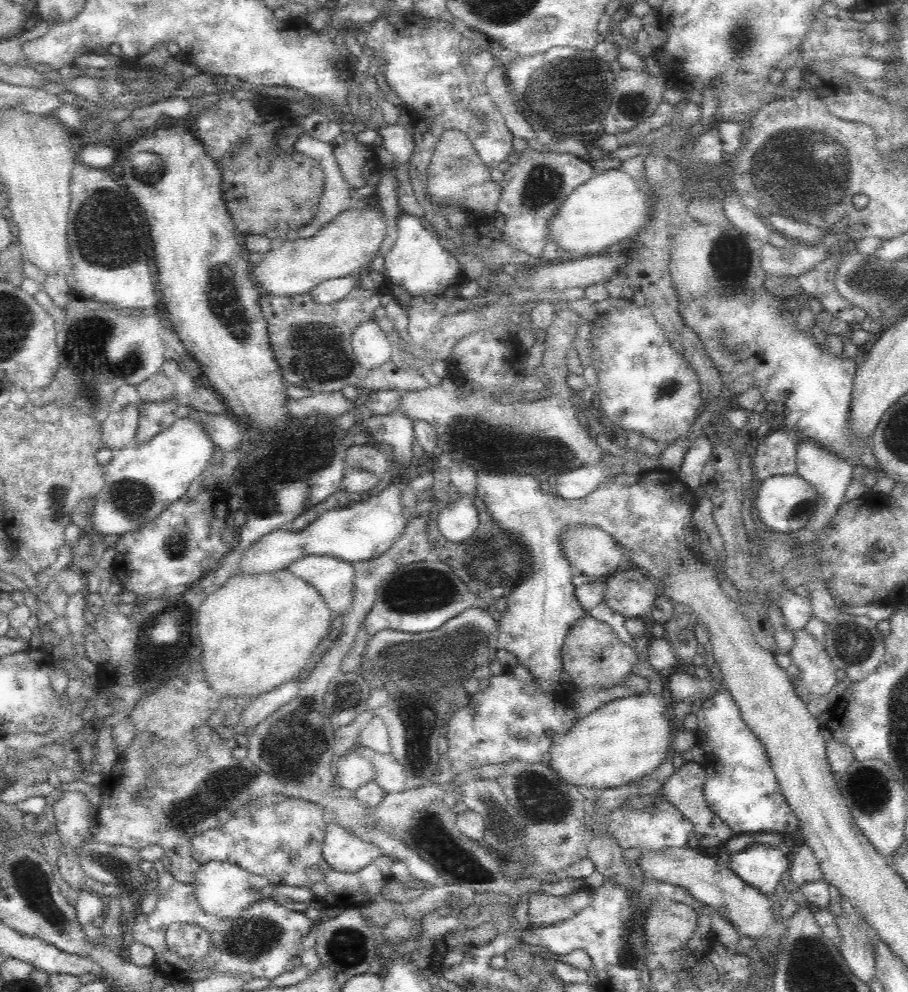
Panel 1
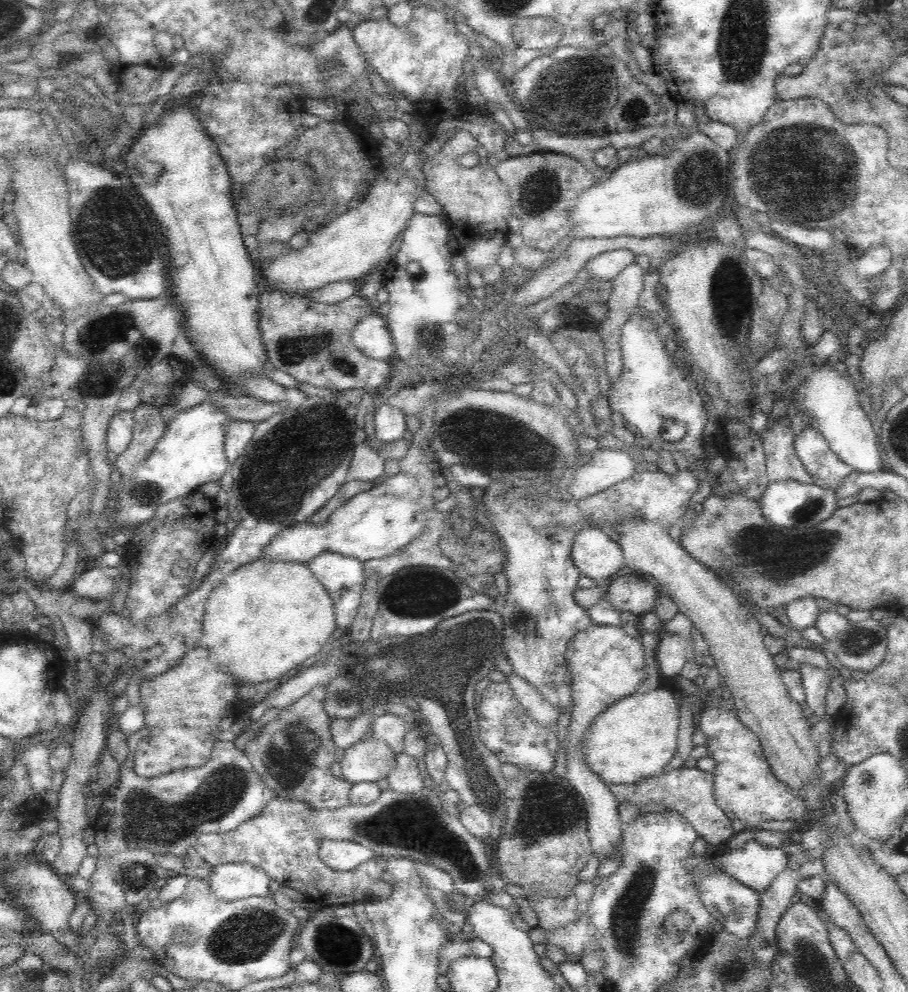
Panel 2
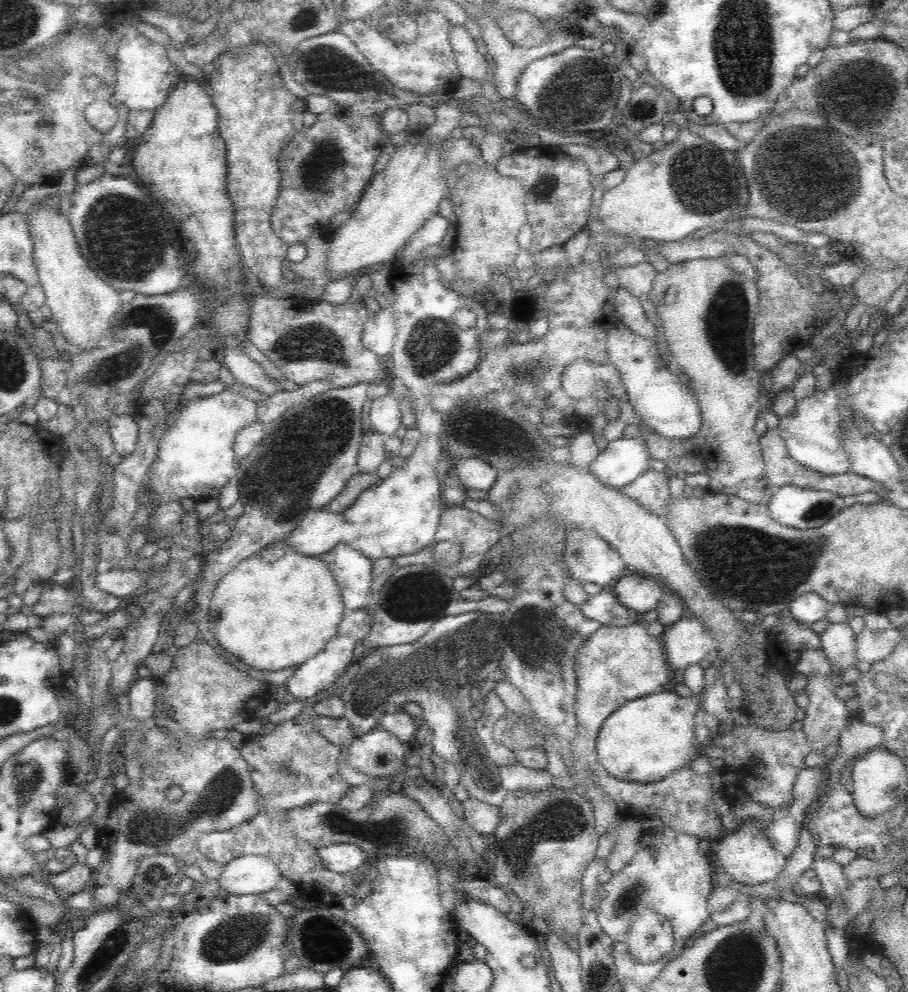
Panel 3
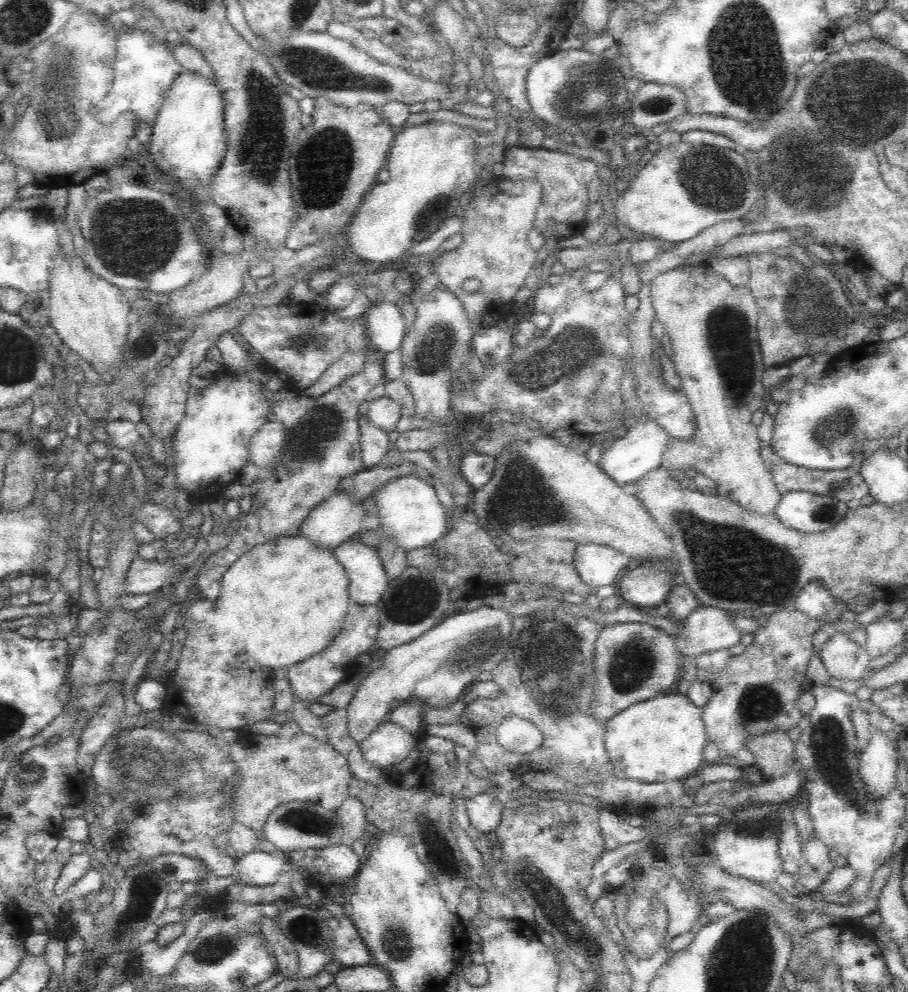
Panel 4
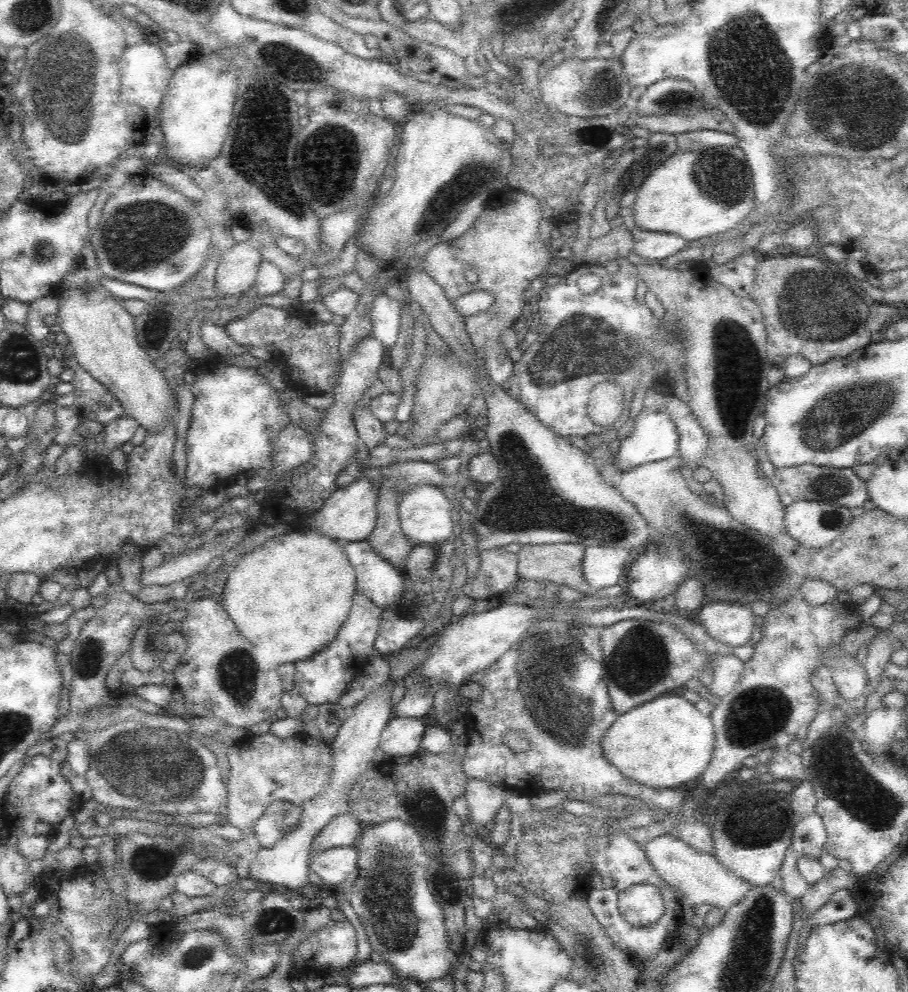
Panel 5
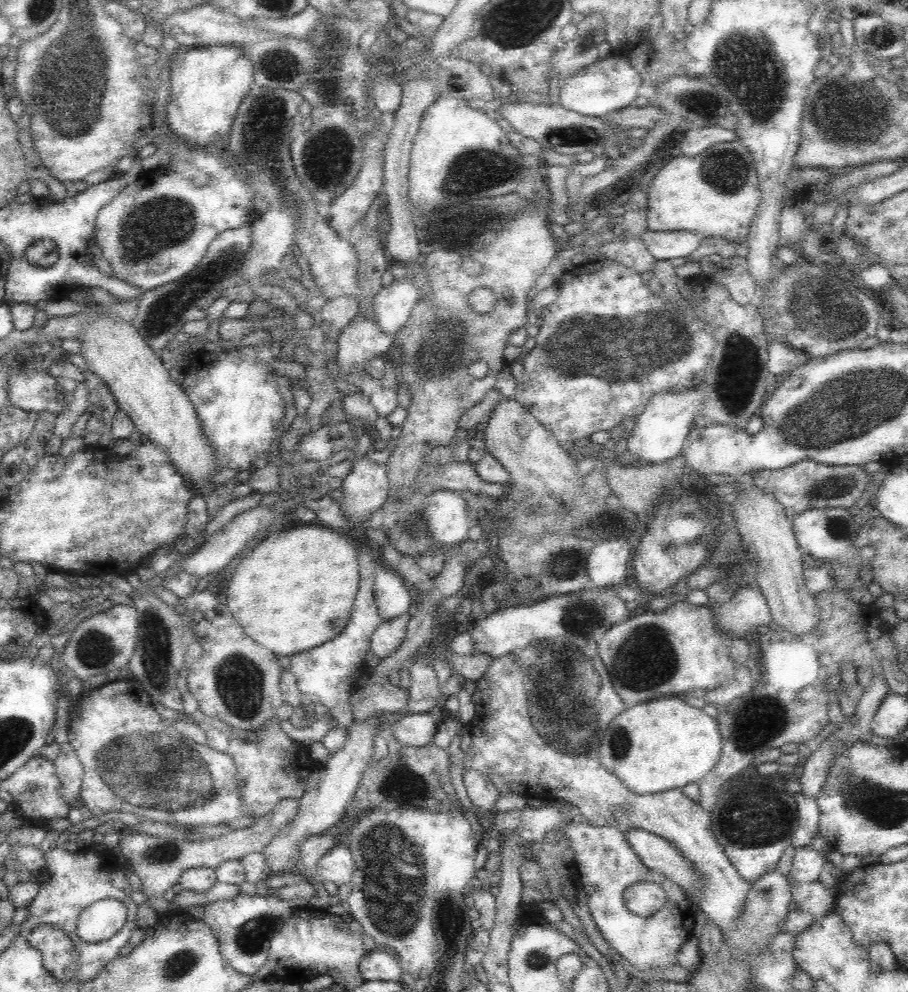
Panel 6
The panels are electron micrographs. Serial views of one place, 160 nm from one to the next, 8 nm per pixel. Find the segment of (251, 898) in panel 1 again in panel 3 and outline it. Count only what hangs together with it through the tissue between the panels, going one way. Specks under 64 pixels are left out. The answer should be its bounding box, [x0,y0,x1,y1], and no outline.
[218,855,280,895]

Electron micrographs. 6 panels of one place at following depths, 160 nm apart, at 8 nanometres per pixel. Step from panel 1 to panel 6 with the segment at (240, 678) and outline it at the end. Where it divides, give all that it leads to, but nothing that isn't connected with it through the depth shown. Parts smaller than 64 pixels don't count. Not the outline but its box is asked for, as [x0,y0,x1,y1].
[226,524,359,657]

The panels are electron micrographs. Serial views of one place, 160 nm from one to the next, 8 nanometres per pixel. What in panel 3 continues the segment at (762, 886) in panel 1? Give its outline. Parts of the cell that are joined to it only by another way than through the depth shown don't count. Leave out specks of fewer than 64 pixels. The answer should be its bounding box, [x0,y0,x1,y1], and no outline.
[714,820,787,885]

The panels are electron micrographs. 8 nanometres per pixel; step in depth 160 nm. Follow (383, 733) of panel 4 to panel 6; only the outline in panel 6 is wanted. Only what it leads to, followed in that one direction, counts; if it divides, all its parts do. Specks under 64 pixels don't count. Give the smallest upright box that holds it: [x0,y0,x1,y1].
[393,712,438,747]

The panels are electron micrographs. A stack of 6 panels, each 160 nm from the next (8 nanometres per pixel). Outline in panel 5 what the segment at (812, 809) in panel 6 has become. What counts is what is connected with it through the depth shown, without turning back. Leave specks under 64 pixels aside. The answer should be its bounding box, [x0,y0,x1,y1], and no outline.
[790,813,826,858]

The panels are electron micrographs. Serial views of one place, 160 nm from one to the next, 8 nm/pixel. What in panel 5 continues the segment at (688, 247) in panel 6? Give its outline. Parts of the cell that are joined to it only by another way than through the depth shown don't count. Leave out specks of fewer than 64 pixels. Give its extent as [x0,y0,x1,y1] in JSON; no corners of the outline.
[619,208,688,262]

